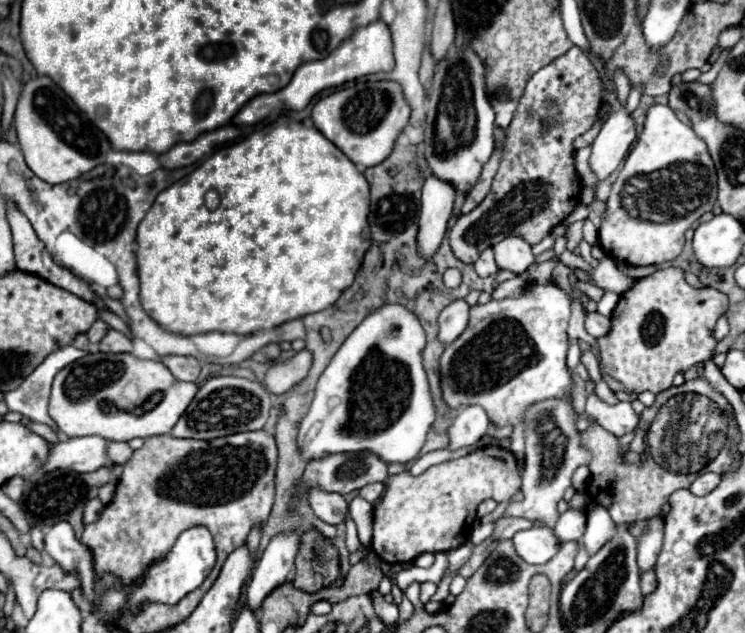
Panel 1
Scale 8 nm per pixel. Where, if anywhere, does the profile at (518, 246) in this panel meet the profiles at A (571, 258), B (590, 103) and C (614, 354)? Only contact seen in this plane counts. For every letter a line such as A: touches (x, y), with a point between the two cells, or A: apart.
A: apart
B: touches (510, 236)
C: apart

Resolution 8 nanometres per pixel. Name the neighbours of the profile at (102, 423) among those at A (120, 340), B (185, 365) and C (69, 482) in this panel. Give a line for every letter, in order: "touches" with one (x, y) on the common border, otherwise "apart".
A: touches (113, 352)
B: touches (173, 374)
C: apart

